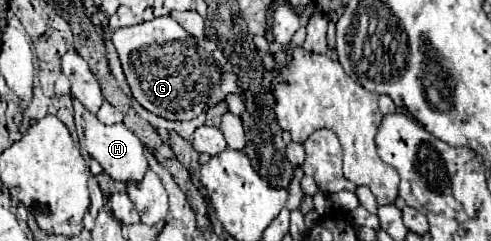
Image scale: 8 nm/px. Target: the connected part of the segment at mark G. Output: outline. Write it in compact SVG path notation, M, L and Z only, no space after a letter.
M157 17L133 27L123 27L113 31L111 41L117 47L119 59L133 97L151 113L169 121L191 121L205 113L207 109L225 101L227 95L245 97L245 89L239 85L239 77L233 73L233 63L229 63L219 49L219 45L207 37L193 37L187 33L173 17Z

